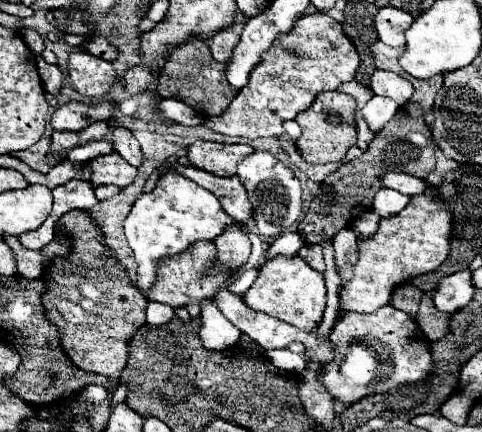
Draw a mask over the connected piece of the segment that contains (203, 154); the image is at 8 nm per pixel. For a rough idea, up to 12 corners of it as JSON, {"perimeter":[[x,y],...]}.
{"perimeter":[[195,140],[187,158],[215,176],[233,176],[249,144]]}

